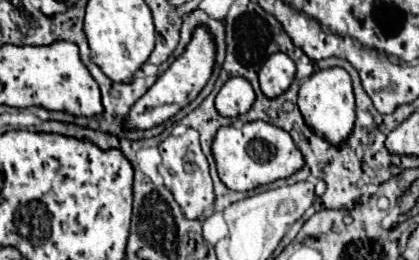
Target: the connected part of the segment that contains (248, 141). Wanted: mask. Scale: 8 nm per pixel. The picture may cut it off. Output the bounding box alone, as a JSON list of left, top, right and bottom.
[212,121,304,191]

